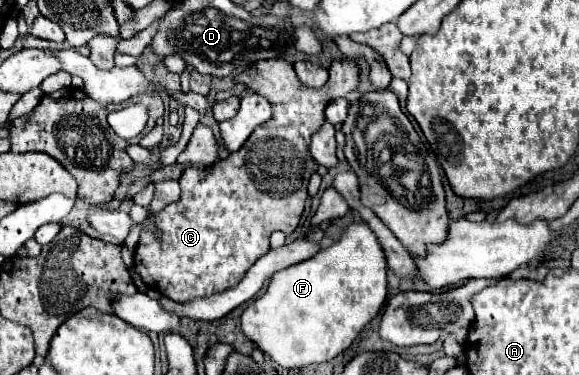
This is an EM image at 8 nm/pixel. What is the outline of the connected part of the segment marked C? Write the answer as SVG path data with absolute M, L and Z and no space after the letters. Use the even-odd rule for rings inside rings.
M285 59L257 61L257 63L253 63L247 71L239 73L239 75L237 75L237 83L245 83L245 85L247 85L249 89L253 89L255 93L263 95L263 97L273 105L273 117L271 117L267 123L259 125L259 127L251 133L251 137L245 141L245 145L243 145L239 151L231 153L227 159L223 159L223 161L219 161L217 165L213 165L213 167L209 167L209 169L203 169L203 171L201 171L201 169L195 169L195 167L189 167L189 169L183 171L183 175L181 175L181 179L179 179L179 183L181 183L181 201L177 201L177 203L173 203L173 205L167 205L163 211L159 211L159 213L153 215L155 225L157 225L157 231L163 235L161 241L155 239L155 233L153 233L153 231L143 231L143 233L141 233L139 245L137 245L137 249L135 249L135 271L141 275L141 279L143 279L151 289L165 289L165 293L159 291L159 293L165 295L165 297L169 297L169 299L173 299L173 301L177 301L177 303L189 303L189 301L193 301L193 299L197 299L197 297L207 297L207 295L213 295L213 293L221 293L221 291L229 289L231 285L239 283L241 277L243 277L243 273L247 273L247 269L249 269L261 255L265 255L265 253L269 251L269 237L271 237L273 231L295 231L297 225L299 225L301 213L303 213L303 203L305 203L305 197L307 197L307 183L309 183L309 177L311 177L313 171L317 171L317 163L315 163L313 157L309 155L309 139L311 139L311 135L319 129L319 125L323 125L323 121L325 121L325 107L329 105L329 101L339 99L339 97L345 97L347 93L351 93L351 91L357 87L357 73L359 73L359 67L357 67L353 61L335 61L335 63L329 67L329 81L327 81L321 89L309 89L309 87L301 85L299 79L297 79L297 75L295 75L295 71L293 71L293 65L287 63Z

